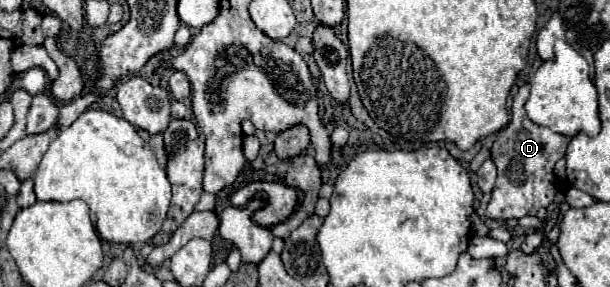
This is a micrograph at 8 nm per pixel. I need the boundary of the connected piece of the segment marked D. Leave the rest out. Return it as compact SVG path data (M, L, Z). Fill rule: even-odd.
M523 84L517 96L513 98L509 132L499 132L501 138L497 140L491 152L491 158L499 170L499 176L493 188L493 196L487 204L487 216L495 220L509 220L509 218L519 220L527 214L537 214L537 210L547 208L555 200L555 194L557 194L553 166L559 158L565 156L569 140L567 136L545 132L541 126L533 124L527 118L525 108L523 108L527 98L529 98L529 84ZM513 176L517 176L517 180L511 180Z

